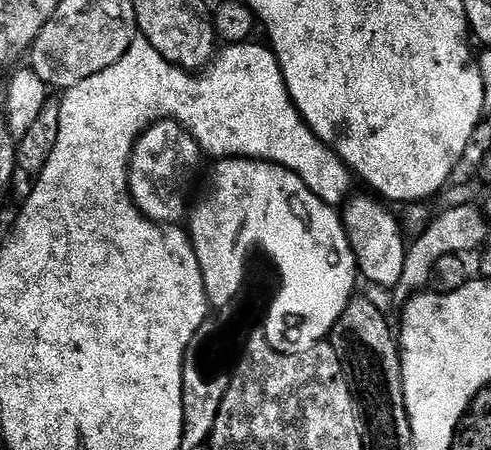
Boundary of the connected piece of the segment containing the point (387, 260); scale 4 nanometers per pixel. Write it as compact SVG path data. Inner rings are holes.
M371 194L366 195L352 195L342 205L341 219L343 228L347 231L347 237L355 255L358 275L362 279L364 276L369 283L376 284L379 288L392 290L397 286L401 278L409 247L404 235L404 225L398 215L395 217L387 209L390 207L382 199Z

